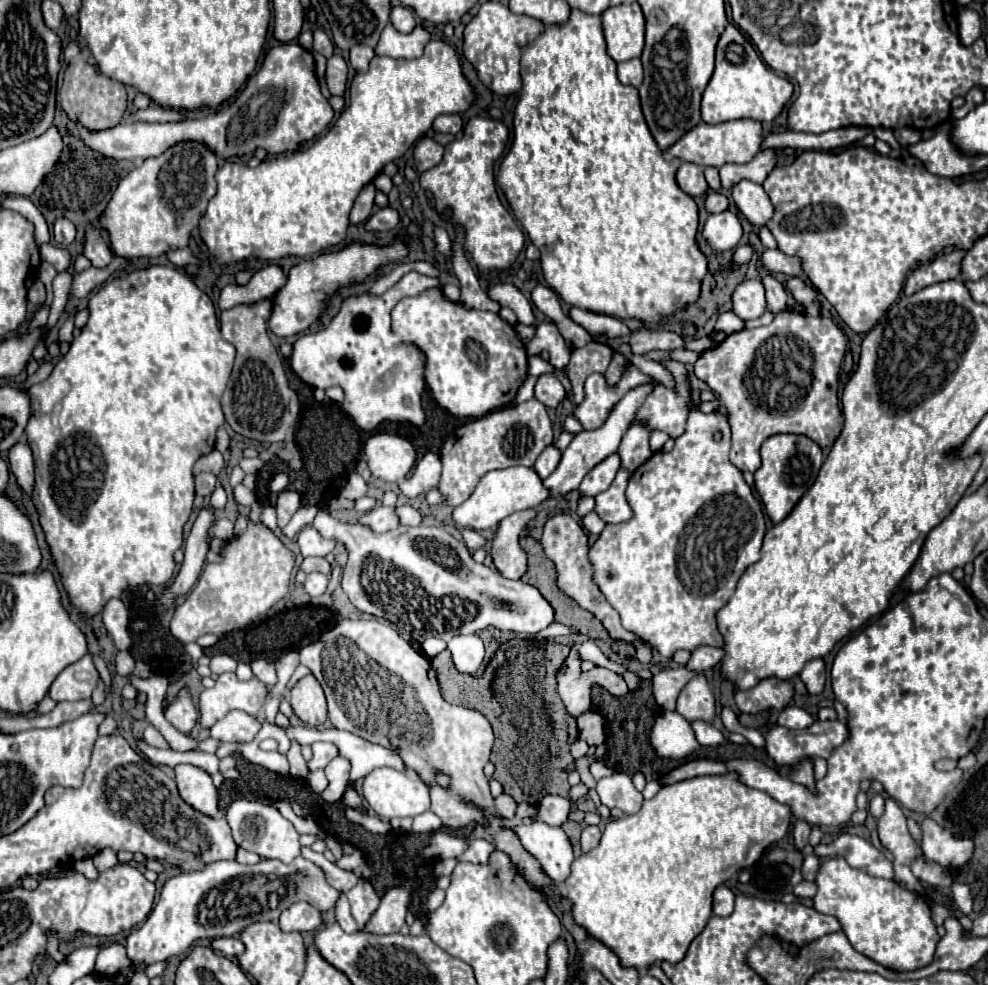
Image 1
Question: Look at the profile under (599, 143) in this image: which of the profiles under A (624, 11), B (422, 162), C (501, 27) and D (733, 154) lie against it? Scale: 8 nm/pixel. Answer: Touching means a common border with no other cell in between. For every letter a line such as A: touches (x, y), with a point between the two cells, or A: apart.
A: touches (605, 41)
B: apart
C: touches (520, 57)
D: touches (671, 160)

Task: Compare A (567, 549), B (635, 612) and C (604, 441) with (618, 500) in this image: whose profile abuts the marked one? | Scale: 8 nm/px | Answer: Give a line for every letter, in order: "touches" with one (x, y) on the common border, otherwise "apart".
A: apart
B: touches (628, 504)
C: apart

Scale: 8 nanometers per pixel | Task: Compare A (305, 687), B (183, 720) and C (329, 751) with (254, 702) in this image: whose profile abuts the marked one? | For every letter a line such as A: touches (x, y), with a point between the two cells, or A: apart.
A: apart
B: touches (198, 716)
C: apart

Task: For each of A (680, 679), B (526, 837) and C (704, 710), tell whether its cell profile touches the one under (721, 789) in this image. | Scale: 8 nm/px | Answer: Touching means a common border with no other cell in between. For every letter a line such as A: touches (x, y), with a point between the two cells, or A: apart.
A: apart
B: touches (569, 872)
C: apart

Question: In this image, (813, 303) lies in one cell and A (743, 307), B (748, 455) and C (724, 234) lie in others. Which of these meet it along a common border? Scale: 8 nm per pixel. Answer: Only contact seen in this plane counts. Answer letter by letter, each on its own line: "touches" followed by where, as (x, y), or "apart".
A: apart
B: touches (812, 315)
C: apart

